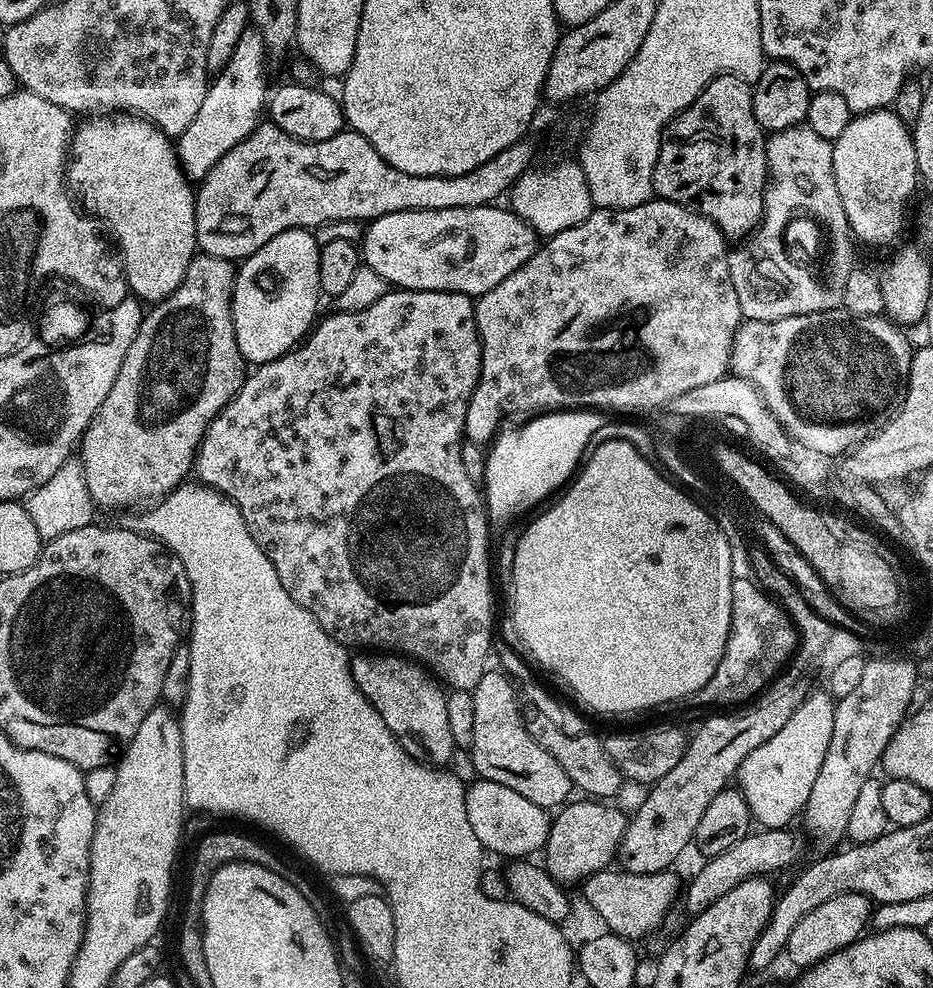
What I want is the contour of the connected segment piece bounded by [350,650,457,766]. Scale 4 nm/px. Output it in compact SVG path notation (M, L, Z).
M364 650L361 656L353 655L350 660L352 677L358 690L382 714L382 722L392 731L401 746L409 752L414 760L429 766L444 766L449 763L451 754L457 748L450 734L450 718L446 714L446 692L439 680L411 658L399 654L385 654L380 650Z

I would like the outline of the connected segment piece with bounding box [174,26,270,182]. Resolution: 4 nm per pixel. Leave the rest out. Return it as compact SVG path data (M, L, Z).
M250 26L238 38L238 46L234 46L234 54L230 54L230 62L221 72L211 77L206 98L202 98L202 107L194 122L186 126L186 130L175 141L176 157L180 160L180 169L189 181L199 182L222 158L238 146L261 123L262 113L266 108L266 97L270 87L264 81L264 56L266 49L263 35L255 26Z

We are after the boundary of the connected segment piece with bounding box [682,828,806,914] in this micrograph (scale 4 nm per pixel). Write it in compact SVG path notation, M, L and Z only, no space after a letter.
M769 828L754 830L736 842L729 850L722 854L707 859L706 863L693 878L692 882L684 890L682 900L686 902L686 908L690 914L704 912L706 906L710 906L723 894L729 893L738 882L746 881L750 877L766 876L776 870L786 868L796 863L806 850L806 842L803 836L796 832L791 833L788 828Z

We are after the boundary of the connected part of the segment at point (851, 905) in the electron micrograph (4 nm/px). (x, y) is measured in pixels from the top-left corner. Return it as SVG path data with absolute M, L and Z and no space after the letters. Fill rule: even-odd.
M843 892L830 898L830 902L822 902L822 906L810 910L810 914L803 916L798 922L798 926L794 926L788 939L786 960L788 956L789 962L796 967L796 970L807 970L813 964L822 962L830 954L850 946L855 940L865 935L873 911L873 901L862 894L853 892Z

